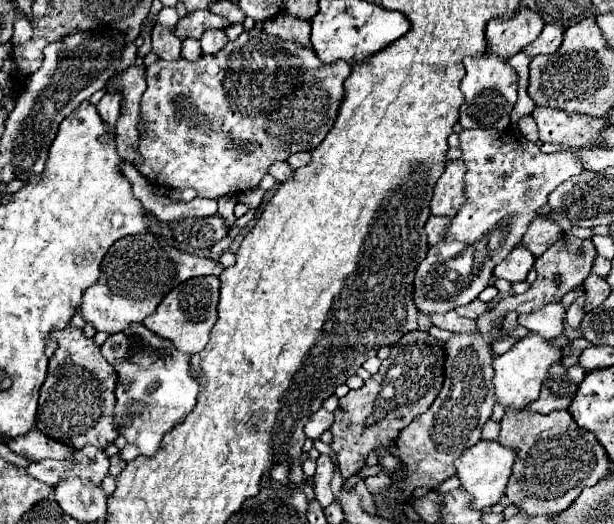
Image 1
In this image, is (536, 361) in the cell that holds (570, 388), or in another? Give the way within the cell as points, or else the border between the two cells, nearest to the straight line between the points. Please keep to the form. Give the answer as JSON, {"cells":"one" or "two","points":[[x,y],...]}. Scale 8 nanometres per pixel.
{"cells":"two","points":[[528,407],[530,404],[532,404],[533,401],[537,400],[537,397],[540,397],[542,384],[546,381],[549,371],[554,367]]}

